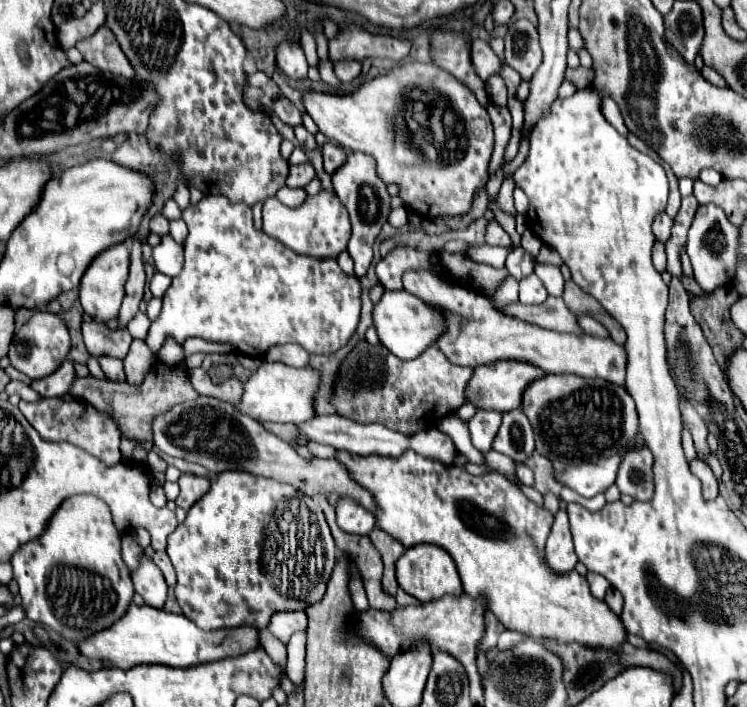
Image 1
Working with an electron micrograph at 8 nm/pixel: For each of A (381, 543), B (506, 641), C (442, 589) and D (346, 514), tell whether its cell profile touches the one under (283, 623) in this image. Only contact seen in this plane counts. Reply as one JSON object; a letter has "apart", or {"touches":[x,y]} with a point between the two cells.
{"A":"apart","B":"apart","C":"apart","D":"apart"}

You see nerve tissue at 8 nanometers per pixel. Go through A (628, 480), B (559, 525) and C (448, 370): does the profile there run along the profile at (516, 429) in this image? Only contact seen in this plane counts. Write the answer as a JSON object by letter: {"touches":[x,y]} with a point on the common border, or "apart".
{"A":"apart","B":"apart","C":"apart"}

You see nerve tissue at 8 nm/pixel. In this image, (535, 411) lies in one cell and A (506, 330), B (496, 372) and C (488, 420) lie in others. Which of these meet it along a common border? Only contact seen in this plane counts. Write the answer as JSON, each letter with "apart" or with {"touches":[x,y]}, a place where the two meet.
{"A":{"touches":[586,377]},"B":{"touches":[525,387]},"C":"apart"}

